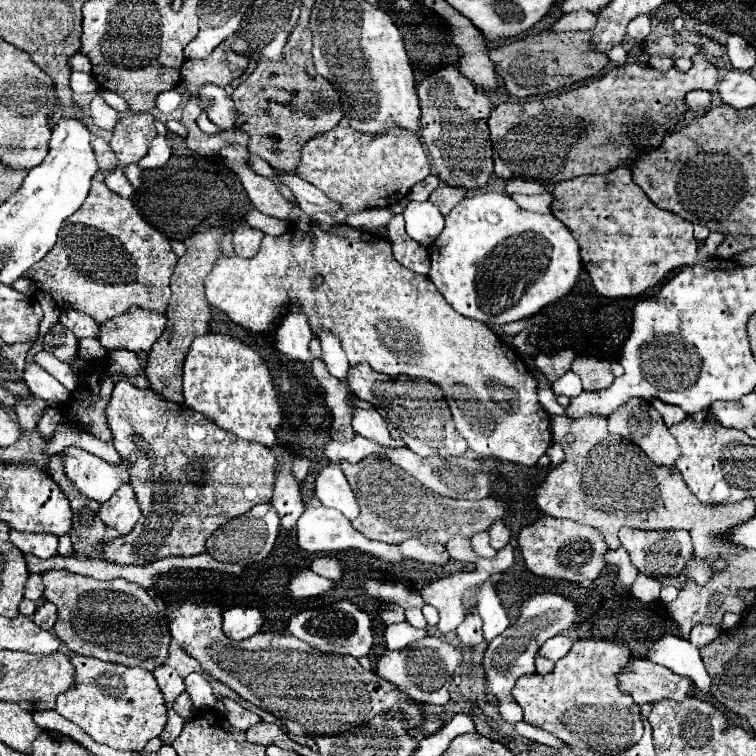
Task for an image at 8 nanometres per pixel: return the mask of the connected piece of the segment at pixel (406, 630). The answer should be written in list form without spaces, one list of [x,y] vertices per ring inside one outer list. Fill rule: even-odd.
[[[408,622],[392,624],[392,626],[388,626],[386,632],[384,632],[384,640],[386,640],[386,646],[388,646],[390,650],[402,650],[402,648],[406,648],[408,644],[412,644],[412,642],[424,638],[424,636],[428,636],[426,630],[418,630],[418,628],[410,626]]]

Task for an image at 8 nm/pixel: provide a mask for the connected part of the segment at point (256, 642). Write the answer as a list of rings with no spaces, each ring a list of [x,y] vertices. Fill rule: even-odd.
[[[196,596],[178,602],[168,600],[166,618],[170,636],[186,654],[202,664],[204,672],[230,686],[240,698],[274,714],[296,736],[338,734],[392,708],[404,714],[408,728],[424,720],[418,702],[400,692],[392,682],[366,670],[352,656],[324,654],[294,636],[278,632],[256,634],[250,640],[234,642],[222,634],[220,608]]]

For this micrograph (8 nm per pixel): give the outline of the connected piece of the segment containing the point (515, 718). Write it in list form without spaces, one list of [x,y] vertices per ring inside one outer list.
[[[502,700],[502,704],[500,704],[500,714],[502,714],[504,720],[508,720],[508,722],[520,722],[520,720],[522,720],[522,708],[518,708],[518,704],[514,704],[512,700]]]

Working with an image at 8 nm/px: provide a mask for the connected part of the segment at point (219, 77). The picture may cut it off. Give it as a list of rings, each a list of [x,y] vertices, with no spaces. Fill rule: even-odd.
[[[222,42],[218,48],[212,50],[208,58],[186,60],[186,64],[182,66],[182,80],[186,82],[193,96],[191,100],[199,102],[200,88],[204,84],[216,84],[226,88],[244,74],[246,66],[248,60],[242,60],[242,56],[234,56],[226,48],[226,42]]]

